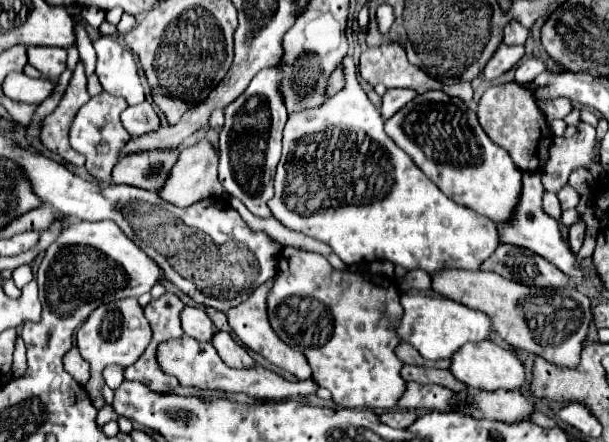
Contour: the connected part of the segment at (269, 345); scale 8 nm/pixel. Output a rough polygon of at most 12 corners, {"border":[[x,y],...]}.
{"border":[[275,283],[231,307],[229,327],[269,363],[309,379],[307,359],[275,335],[267,295]]}

